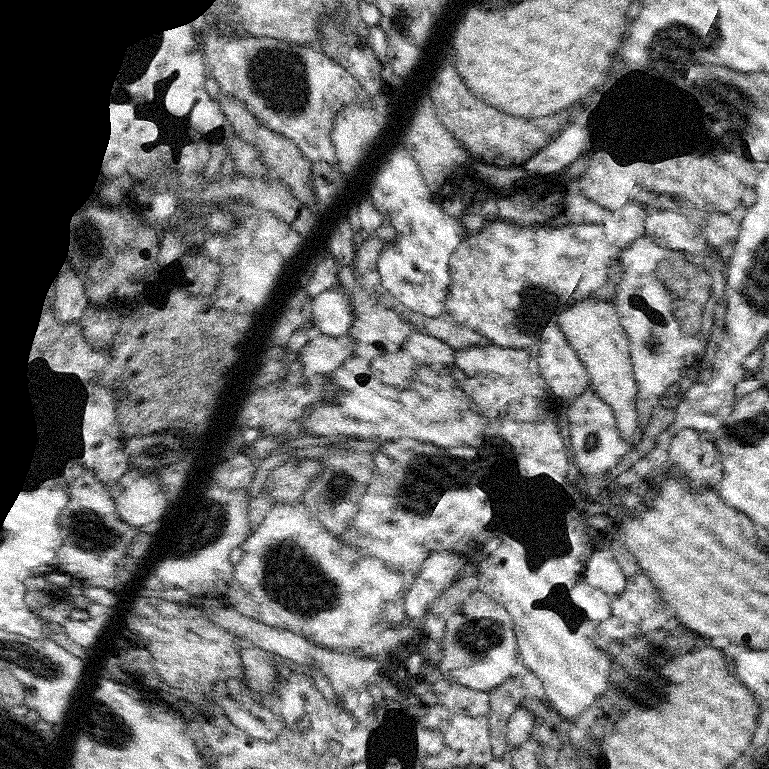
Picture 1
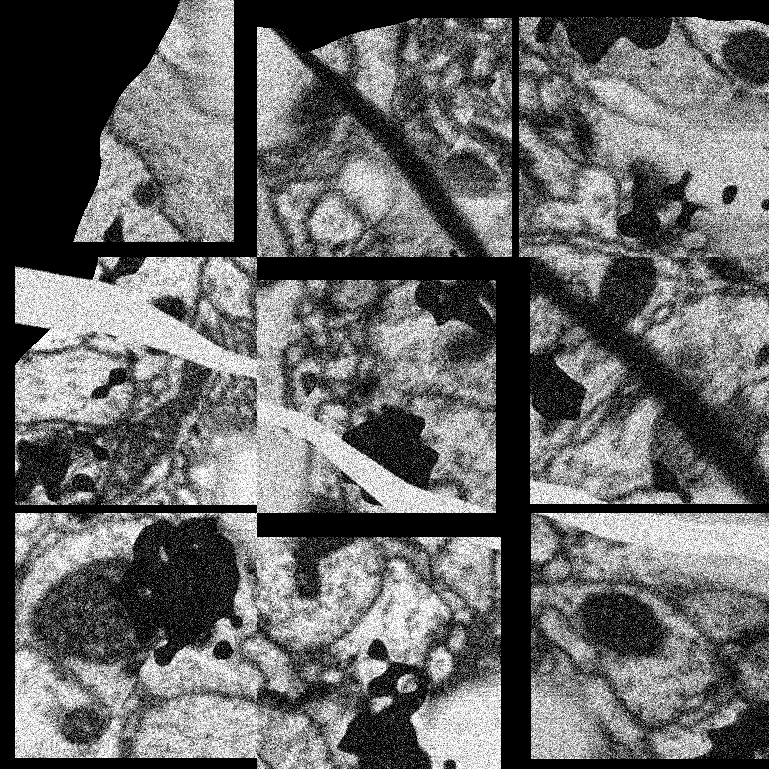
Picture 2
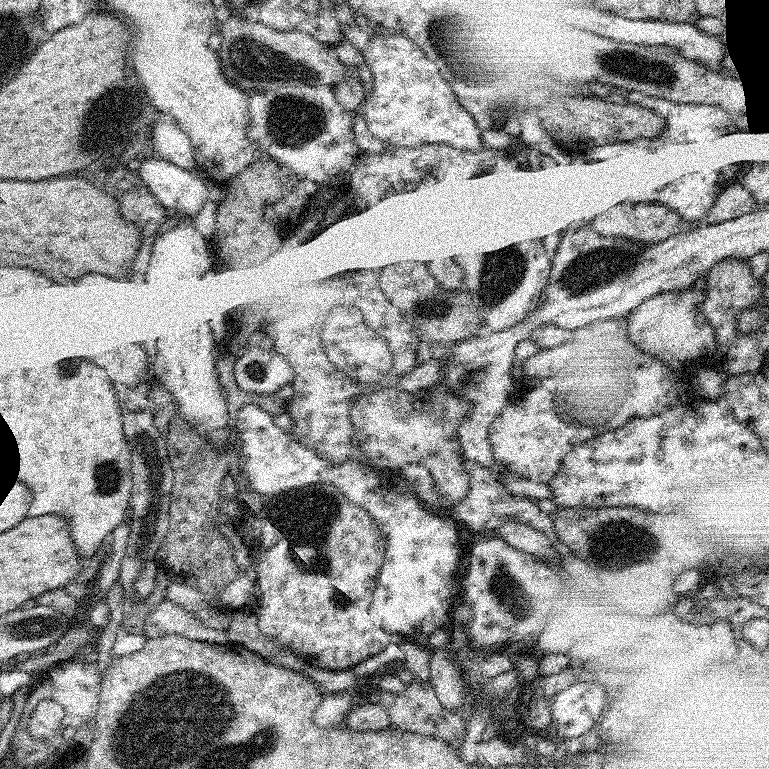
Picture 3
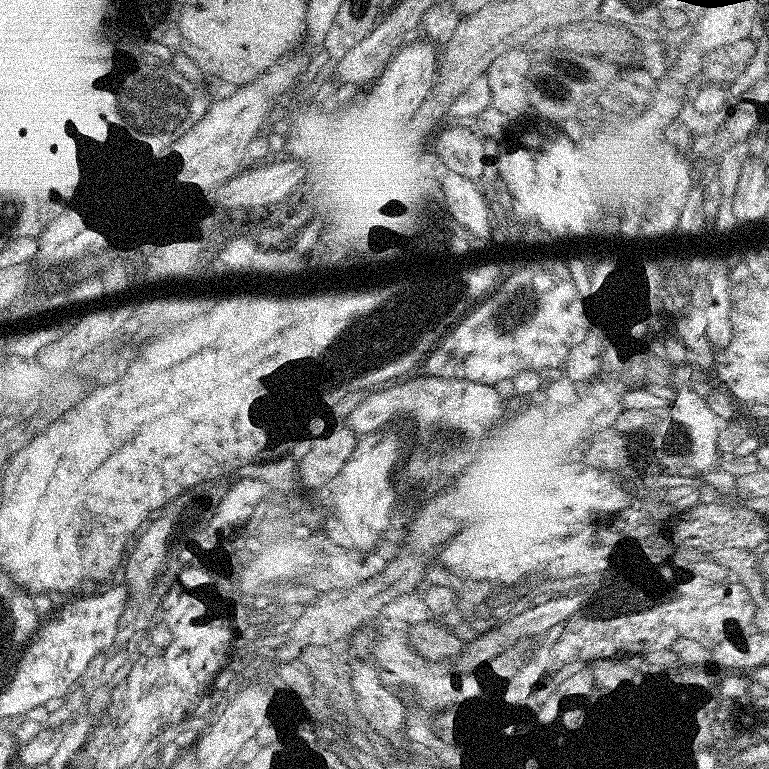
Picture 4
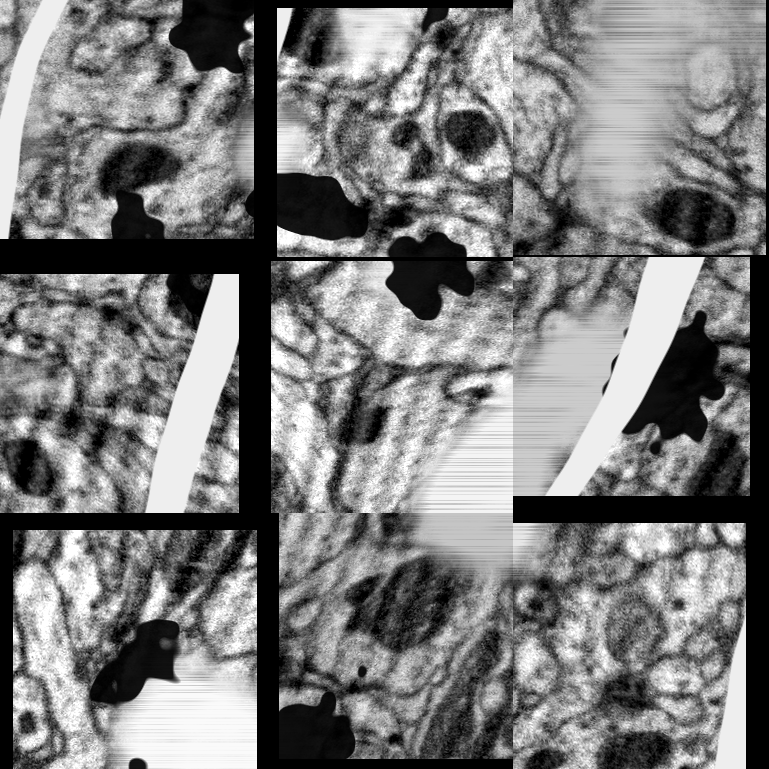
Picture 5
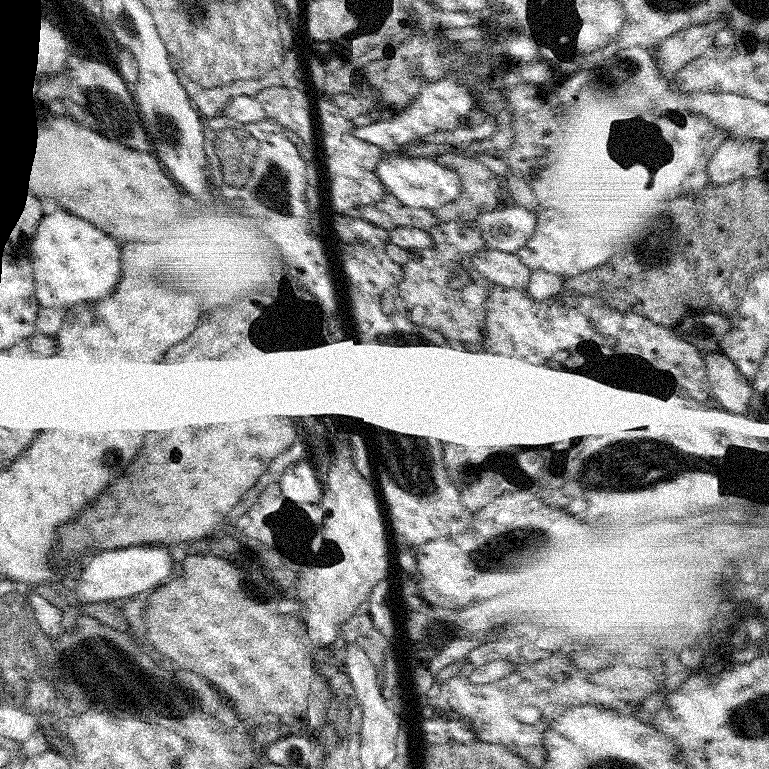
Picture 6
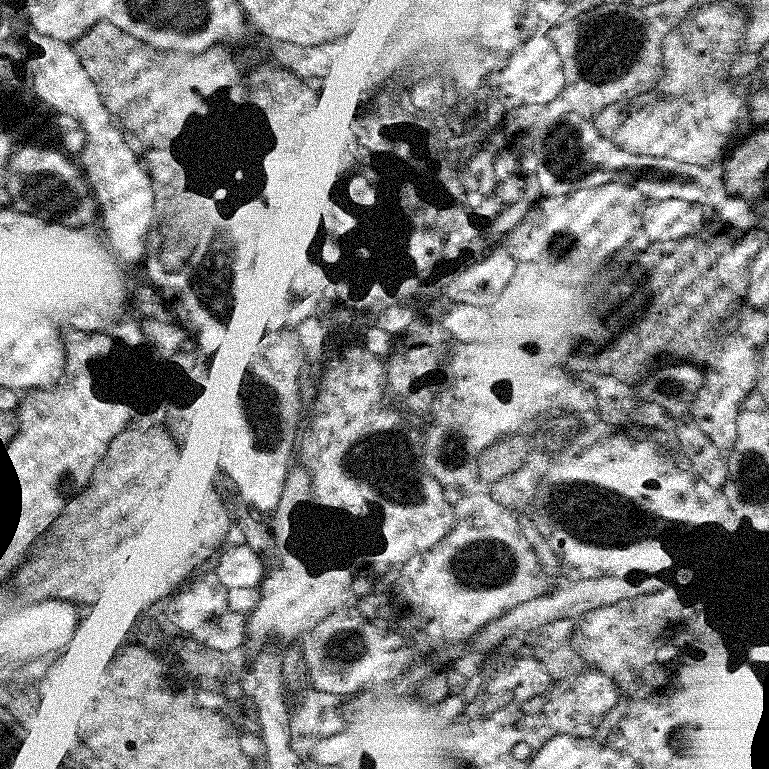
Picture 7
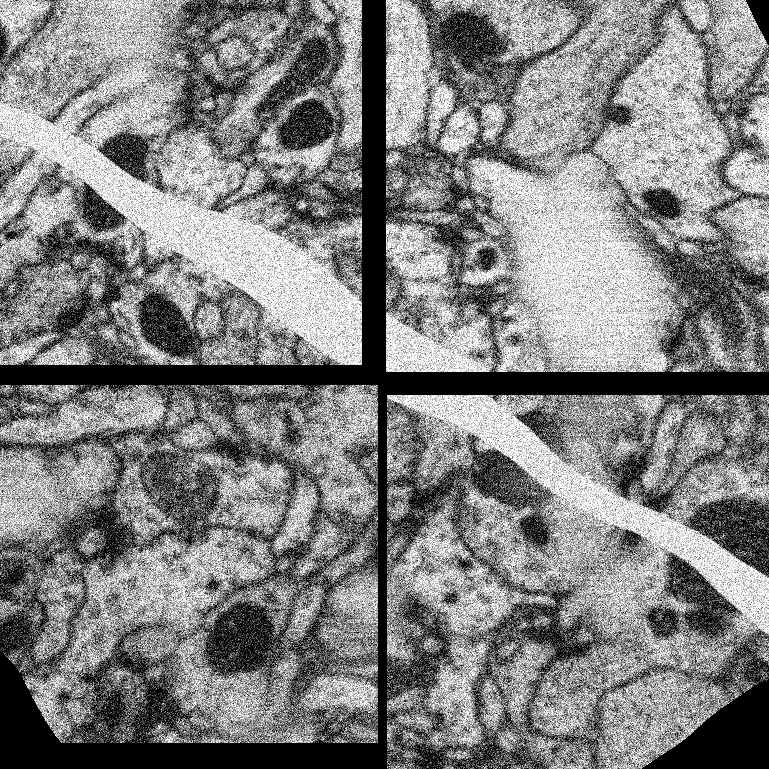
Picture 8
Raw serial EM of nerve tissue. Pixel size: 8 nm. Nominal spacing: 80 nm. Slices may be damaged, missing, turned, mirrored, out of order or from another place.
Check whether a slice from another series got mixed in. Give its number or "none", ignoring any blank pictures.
4

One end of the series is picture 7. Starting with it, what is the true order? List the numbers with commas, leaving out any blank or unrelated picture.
7, 6, 1, 5, 2, 8, 3

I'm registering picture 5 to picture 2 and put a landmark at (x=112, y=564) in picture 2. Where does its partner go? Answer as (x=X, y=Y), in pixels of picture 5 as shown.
(x=431, y=635)

